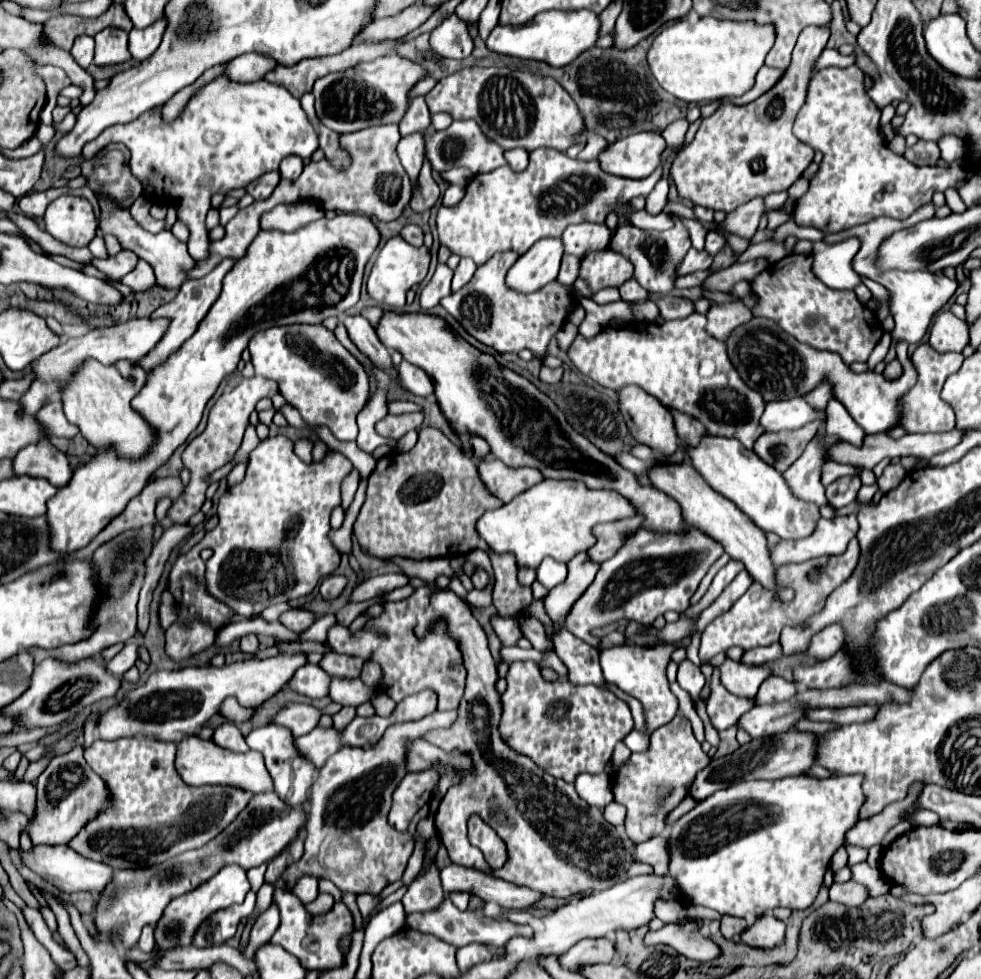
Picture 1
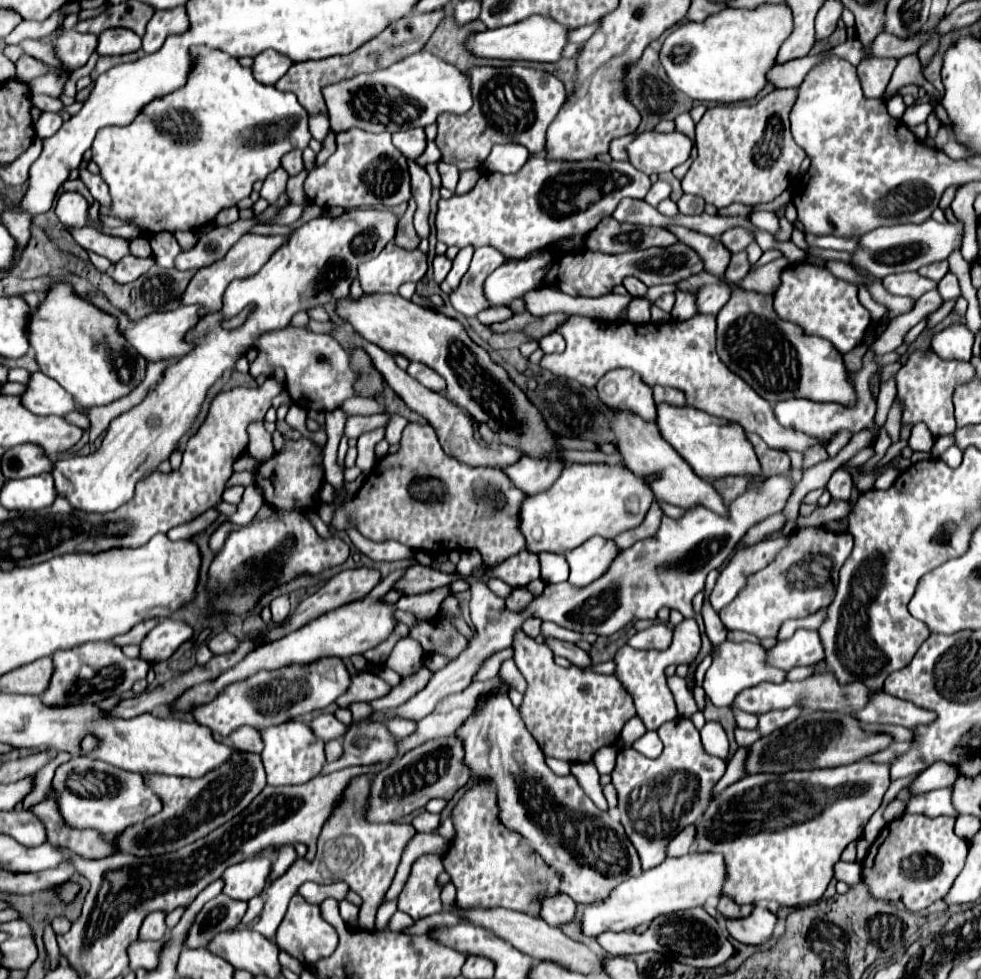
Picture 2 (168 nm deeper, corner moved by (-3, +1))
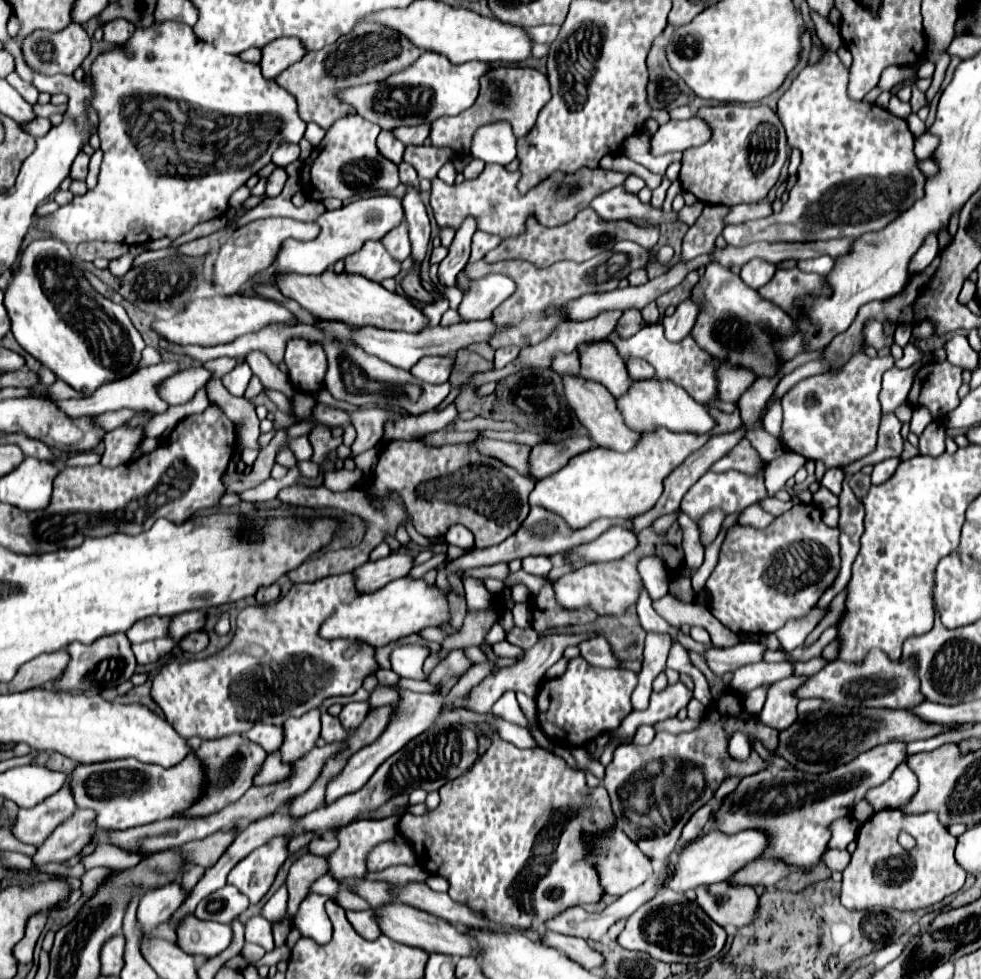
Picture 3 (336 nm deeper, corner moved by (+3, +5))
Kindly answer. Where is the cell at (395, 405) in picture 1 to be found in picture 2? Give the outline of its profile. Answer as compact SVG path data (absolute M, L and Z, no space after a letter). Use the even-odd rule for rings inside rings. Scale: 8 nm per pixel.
M351 398L343 402L343 412L347 414L361 414L361 416L369 416L369 414L381 414L383 408L379 406L377 400L365 400L365 398Z

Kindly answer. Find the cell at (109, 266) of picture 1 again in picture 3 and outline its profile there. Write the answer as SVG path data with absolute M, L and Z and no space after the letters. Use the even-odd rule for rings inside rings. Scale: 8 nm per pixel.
M137 244L137 246L131 246L127 254L111 260L111 274L113 276L123 276L127 274L131 268L133 268L133 260L145 252L145 246L143 244Z

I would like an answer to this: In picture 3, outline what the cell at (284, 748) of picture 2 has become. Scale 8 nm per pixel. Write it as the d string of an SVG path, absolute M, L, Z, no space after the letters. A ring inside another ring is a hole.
M319 710L307 712L299 718L289 718L283 724L283 744L279 746L281 762L283 764L295 764L303 756L307 756L315 742L319 740Z

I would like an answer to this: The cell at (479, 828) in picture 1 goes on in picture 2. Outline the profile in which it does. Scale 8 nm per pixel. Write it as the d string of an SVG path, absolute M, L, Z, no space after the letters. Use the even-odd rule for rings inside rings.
M475 784L471 786L453 806L451 818L455 824L455 838L451 840L449 850L443 854L443 868L451 876L451 882L457 888L457 904L461 908L509 908L517 912L527 912L529 916L539 916L541 908L541 896L543 894L559 894L559 874L545 866L543 858L519 836L517 832L511 832L507 826L499 824L499 804L495 800L495 788L487 788L487 784Z

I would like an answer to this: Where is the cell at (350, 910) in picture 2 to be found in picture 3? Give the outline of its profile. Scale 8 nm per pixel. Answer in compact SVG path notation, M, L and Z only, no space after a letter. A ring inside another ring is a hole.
M347 910L347 920L357 928L357 932L361 932L361 936L369 940L375 940L377 936L383 934L375 910L361 910L361 912Z

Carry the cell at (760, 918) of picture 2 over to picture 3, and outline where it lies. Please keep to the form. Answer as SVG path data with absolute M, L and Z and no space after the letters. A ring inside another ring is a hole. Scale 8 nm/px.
M727 882L713 884L711 888L697 888L697 902L699 906L723 928L735 926L743 928L749 926L759 916L759 896L753 888L729 888Z

